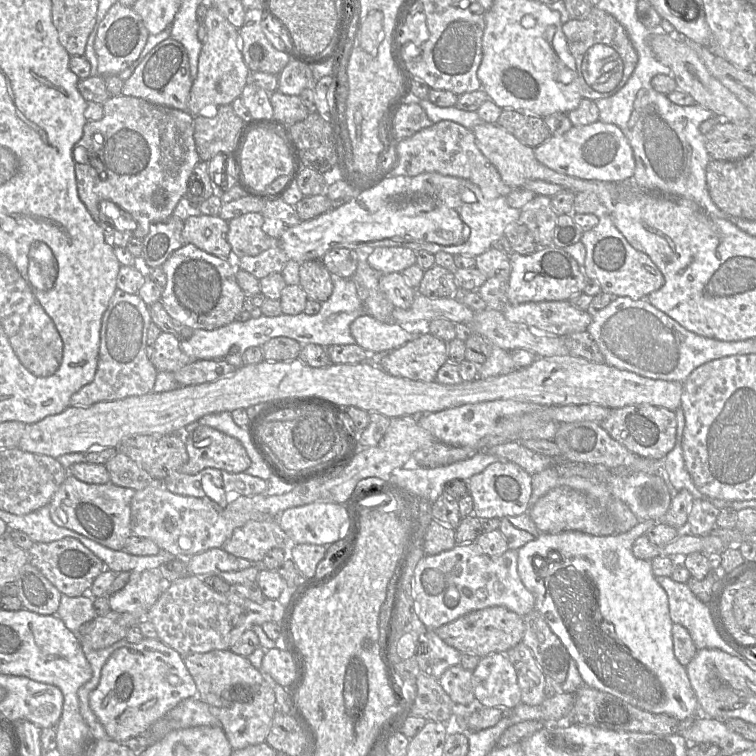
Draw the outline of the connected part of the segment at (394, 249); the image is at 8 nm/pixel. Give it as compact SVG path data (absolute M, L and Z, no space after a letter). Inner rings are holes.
M379 246L368 256L369 265L381 274L400 272L416 264L416 252L400 246Z

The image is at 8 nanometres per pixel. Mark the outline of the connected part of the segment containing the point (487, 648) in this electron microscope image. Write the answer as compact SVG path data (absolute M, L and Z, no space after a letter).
M494 606L470 612L434 631L447 645L460 653L471 653L482 658L493 653L506 653L520 643L524 622L516 613L501 606Z

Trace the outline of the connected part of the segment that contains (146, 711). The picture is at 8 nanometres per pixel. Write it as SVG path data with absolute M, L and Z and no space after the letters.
M144 638L112 653L101 670L98 686L89 695L89 706L108 736L117 742L125 742L144 733L179 702L191 697L198 697L198 690L182 656L158 638Z

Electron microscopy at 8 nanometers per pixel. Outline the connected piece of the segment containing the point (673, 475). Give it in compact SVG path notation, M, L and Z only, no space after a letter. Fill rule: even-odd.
M682 408L675 410L677 419L676 443L674 448L663 458L664 461L664 477L673 491L687 489L694 486L694 482L686 469L683 449L682 436L685 427L685 418Z

